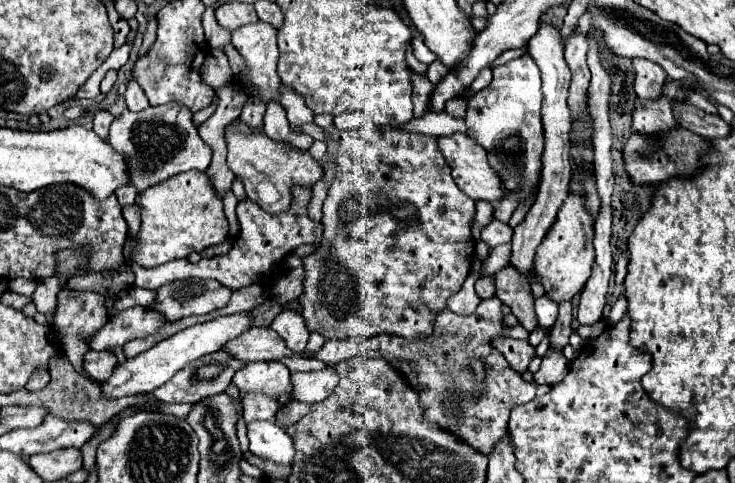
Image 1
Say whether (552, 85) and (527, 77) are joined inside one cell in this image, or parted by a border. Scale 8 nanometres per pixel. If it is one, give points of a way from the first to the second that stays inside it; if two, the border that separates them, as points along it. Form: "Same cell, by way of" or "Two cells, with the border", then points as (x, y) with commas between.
Two cells, with the border (528, 52), (537, 63), (542, 80), (544, 96), (542, 121), (545, 135), (542, 164)

